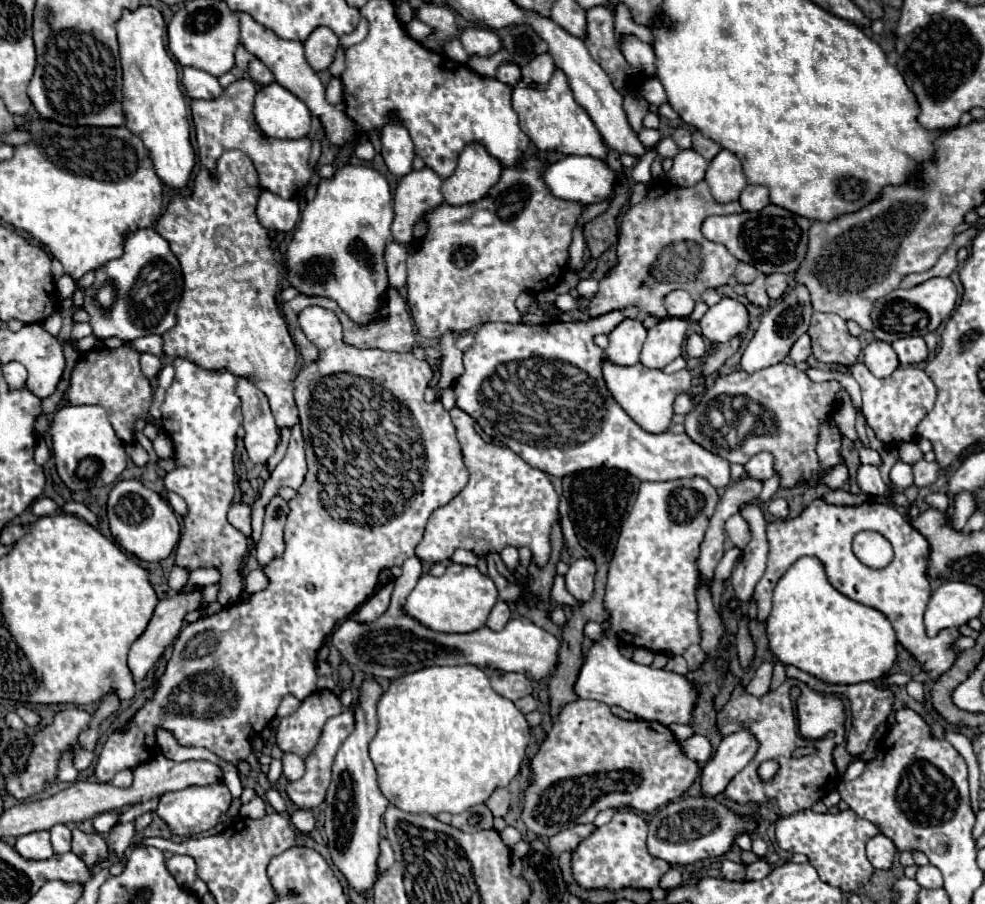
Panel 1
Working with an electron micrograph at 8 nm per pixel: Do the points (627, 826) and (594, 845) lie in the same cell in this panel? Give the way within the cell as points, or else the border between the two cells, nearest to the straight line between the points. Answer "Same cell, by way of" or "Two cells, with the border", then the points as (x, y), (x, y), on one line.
Same cell, by way of (618, 836)

